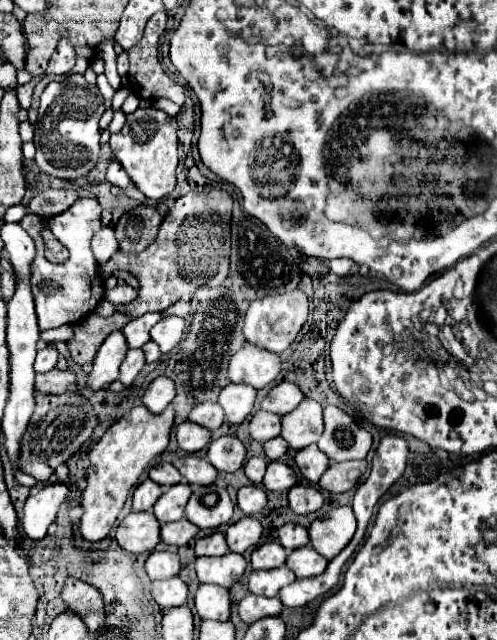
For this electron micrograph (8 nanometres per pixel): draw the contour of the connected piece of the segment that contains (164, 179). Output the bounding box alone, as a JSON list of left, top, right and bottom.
[111,106,177,200]

